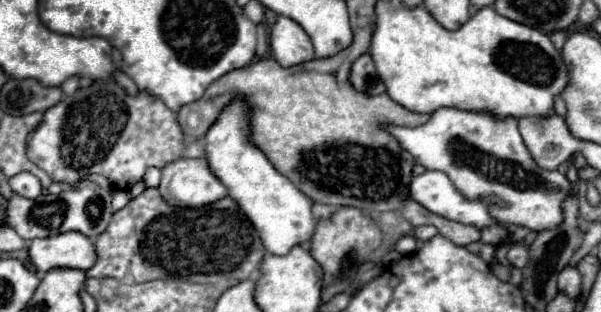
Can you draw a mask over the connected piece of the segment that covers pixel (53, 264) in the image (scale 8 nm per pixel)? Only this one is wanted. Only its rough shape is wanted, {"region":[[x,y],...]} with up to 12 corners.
{"region":[[80,232],[34,238],[28,250],[38,272],[88,270],[94,240]]}

